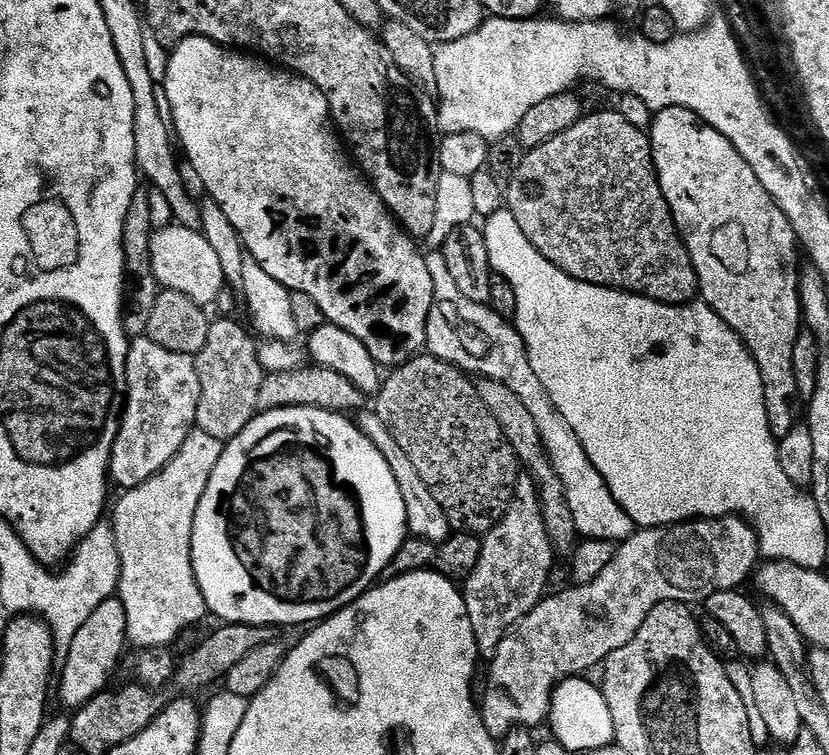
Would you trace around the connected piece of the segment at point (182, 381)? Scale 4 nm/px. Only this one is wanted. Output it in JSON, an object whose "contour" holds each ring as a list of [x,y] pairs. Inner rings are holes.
{"contour":[[[148,335],[137,336],[128,345],[126,358],[126,382],[128,391],[124,411],[120,417],[118,438],[114,442],[112,457],[108,463],[108,474],[113,485],[120,490],[137,488],[142,482],[154,478],[172,461],[174,454],[186,442],[186,438],[196,428],[198,402],[202,394],[202,386],[196,369],[196,357],[186,354],[174,354],[174,350],[166,350],[158,346]]]}

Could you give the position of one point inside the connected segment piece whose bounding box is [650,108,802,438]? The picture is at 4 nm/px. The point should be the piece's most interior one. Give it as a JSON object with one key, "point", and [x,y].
{"point":[744,250]}

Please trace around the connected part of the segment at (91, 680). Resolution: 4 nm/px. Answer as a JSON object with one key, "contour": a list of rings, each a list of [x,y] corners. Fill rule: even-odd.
{"contour":[[[118,598],[102,602],[102,606],[98,606],[90,618],[86,618],[78,634],[74,634],[74,642],[70,642],[68,657],[62,662],[64,670],[58,674],[61,702],[69,710],[75,710],[90,702],[90,698],[99,692],[105,691],[113,683],[112,675],[124,656],[124,647],[129,647],[129,644],[126,606],[122,606]]]}

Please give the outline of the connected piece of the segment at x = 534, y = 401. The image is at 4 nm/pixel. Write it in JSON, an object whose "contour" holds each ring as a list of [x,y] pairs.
{"contour":[[[429,251],[424,261],[434,282],[434,298],[426,326],[427,351],[439,360],[445,360],[447,364],[456,365],[465,373],[477,372],[477,377],[502,382],[502,386],[510,386],[510,390],[518,394],[518,399],[526,405],[526,410],[530,410],[534,422],[538,422],[538,434],[546,446],[558,478],[562,478],[566,503],[569,504],[570,515],[574,518],[577,537],[613,542],[630,539],[633,532],[637,531],[636,523],[630,518],[630,514],[626,514],[626,510],[622,510],[622,506],[618,506],[618,502],[614,502],[610,486],[606,486],[602,474],[598,474],[590,458],[586,458],[586,450],[582,450],[578,434],[570,430],[566,418],[562,418],[562,414],[558,414],[558,410],[550,402],[550,394],[542,390],[542,382],[538,382],[538,377],[530,367],[530,358],[524,345],[519,342],[480,344],[483,340],[500,340],[503,336],[513,335],[513,325],[505,322],[497,312],[493,312],[488,304],[470,302],[462,294],[462,290],[458,290],[458,282],[450,278],[450,270],[446,270],[446,258],[439,251]]]}

